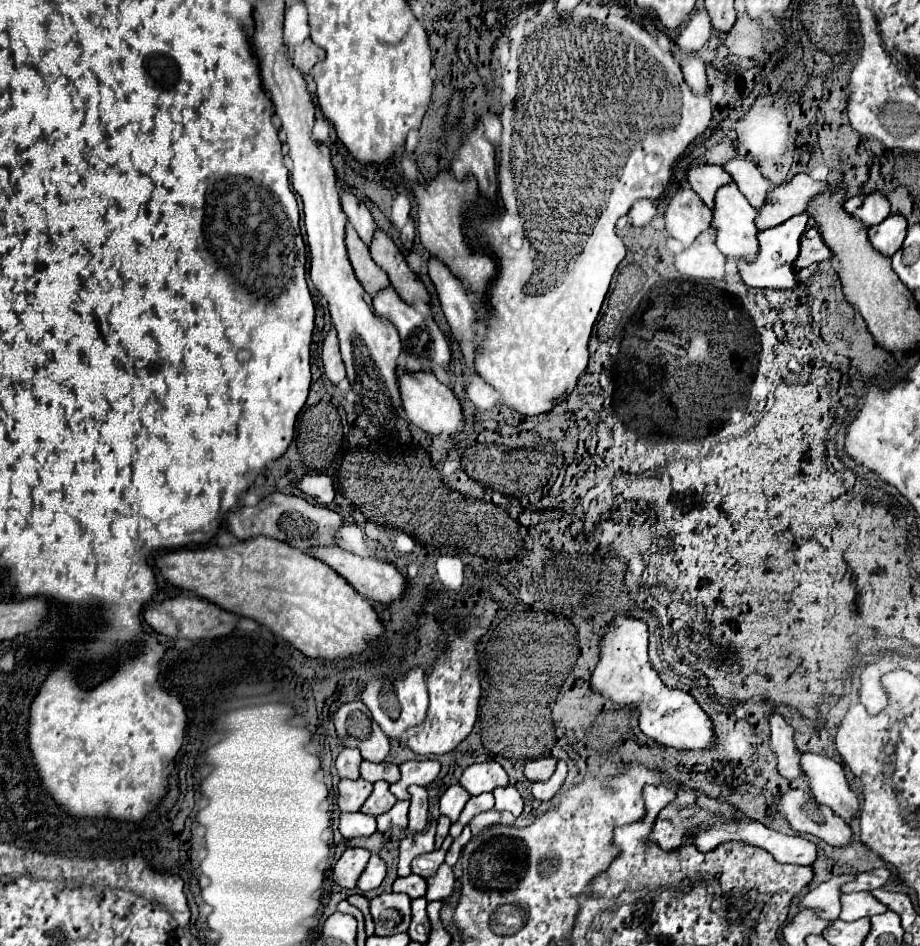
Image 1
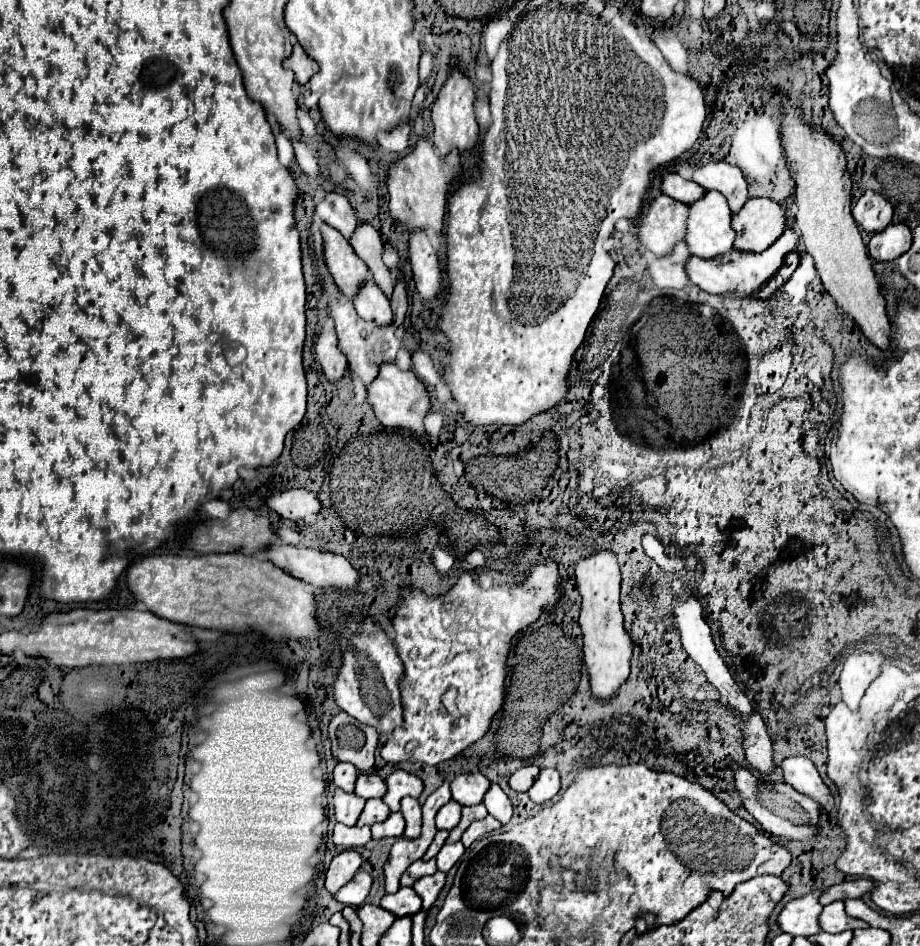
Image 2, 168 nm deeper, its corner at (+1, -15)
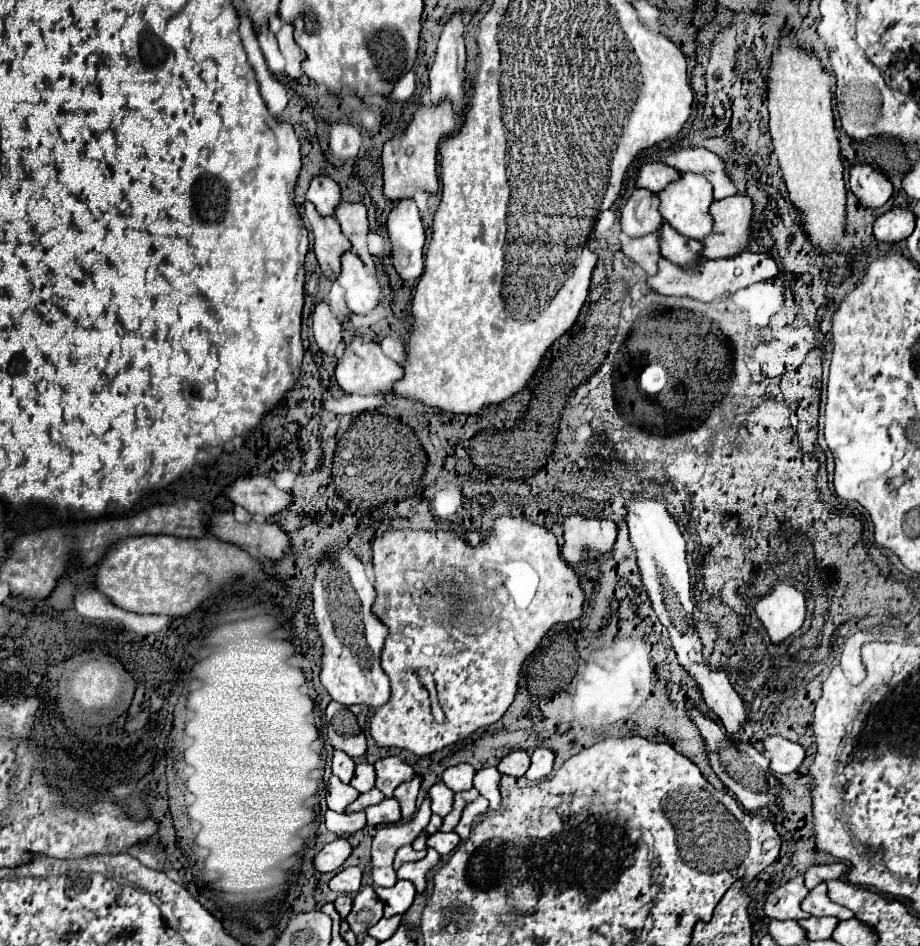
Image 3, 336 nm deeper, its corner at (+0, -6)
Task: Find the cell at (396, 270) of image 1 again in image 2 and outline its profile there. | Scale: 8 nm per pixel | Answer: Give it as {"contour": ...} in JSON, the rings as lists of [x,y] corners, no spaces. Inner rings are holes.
{"contour":[[[358,224],[356,234],[350,236],[350,246],[354,252],[366,262],[374,282],[382,288],[382,292],[390,298],[394,284],[390,280],[390,270],[384,266],[380,254],[382,254],[382,242],[378,232],[370,224]]]}

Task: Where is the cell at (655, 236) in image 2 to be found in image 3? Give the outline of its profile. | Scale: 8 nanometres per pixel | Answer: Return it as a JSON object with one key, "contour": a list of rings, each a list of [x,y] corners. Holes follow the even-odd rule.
{"contour":[[[635,189],[635,193],[627,199],[621,209],[621,229],[629,237],[643,237],[649,233],[657,233],[661,223],[665,223],[659,213],[659,197],[649,189]]]}

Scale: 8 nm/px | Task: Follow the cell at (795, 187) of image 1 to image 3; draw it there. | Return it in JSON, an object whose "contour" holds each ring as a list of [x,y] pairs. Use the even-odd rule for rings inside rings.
{"contour":[[[733,195],[715,201],[711,207],[715,229],[703,241],[703,257],[727,259],[743,253],[753,239],[753,199],[749,195]]]}

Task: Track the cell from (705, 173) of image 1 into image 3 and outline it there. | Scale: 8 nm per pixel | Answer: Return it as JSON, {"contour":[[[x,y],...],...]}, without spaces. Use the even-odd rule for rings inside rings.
{"contour":[[[647,163],[641,167],[639,175],[637,175],[637,187],[645,187],[651,189],[653,193],[663,191],[669,183],[673,183],[673,179],[681,179],[681,173],[665,163]]]}

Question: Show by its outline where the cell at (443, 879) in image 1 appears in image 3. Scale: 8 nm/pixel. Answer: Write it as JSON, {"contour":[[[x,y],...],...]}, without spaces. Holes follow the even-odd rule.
{"contour":[[[429,849],[425,859],[415,861],[415,863],[403,863],[401,869],[397,871],[397,877],[399,879],[409,879],[415,885],[417,893],[423,893],[425,885],[427,885],[427,873],[439,863],[439,859],[441,859],[439,853],[433,851],[433,849]]]}

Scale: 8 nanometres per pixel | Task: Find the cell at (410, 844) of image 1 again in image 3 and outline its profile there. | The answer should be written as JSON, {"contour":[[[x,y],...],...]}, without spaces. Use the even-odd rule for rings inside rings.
{"contour":[[[429,797],[423,799],[423,805],[419,807],[417,815],[411,821],[389,825],[377,831],[373,837],[373,847],[371,847],[371,863],[373,863],[373,881],[379,887],[393,887],[397,881],[397,875],[393,871],[393,859],[399,847],[413,843],[421,831],[429,825],[431,819],[431,805]]]}

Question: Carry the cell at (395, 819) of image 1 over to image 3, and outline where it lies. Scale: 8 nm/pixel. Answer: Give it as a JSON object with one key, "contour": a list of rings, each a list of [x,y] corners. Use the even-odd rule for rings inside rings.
{"contour":[[[385,799],[379,805],[367,807],[365,813],[367,813],[367,825],[371,827],[383,827],[401,821],[401,809],[395,799]]]}

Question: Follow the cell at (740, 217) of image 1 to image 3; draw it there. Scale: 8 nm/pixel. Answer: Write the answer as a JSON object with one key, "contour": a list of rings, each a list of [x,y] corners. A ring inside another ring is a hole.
{"contour":[[[683,173],[683,177],[677,183],[671,183],[667,189],[659,191],[657,195],[661,199],[661,215],[681,235],[685,235],[689,239],[703,241],[713,231],[713,215],[709,211],[711,203],[715,201],[713,199],[713,185],[703,175]]]}

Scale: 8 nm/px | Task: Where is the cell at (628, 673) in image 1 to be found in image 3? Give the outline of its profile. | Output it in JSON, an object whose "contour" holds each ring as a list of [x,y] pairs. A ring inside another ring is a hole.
{"contour":[[[569,517],[563,523],[563,557],[571,565],[601,559],[607,555],[617,539],[617,527],[609,519]]]}

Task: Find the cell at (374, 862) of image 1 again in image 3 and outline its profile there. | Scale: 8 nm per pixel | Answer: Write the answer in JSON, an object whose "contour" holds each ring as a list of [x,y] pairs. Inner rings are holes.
{"contour":[[[347,867],[341,869],[331,881],[329,887],[335,893],[343,893],[343,895],[355,895],[361,889],[361,869],[359,867]]]}

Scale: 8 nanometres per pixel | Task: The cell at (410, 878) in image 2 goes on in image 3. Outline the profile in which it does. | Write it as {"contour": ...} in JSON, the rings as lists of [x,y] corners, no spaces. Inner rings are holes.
{"contour":[[[405,845],[405,847],[401,847],[399,851],[397,851],[397,855],[395,855],[395,869],[399,869],[403,863],[409,863],[409,861],[419,861],[419,859],[423,859],[427,853],[425,851],[415,851],[411,845]]]}

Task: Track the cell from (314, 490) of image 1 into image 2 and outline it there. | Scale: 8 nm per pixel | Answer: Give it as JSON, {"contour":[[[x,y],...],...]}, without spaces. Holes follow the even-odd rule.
{"contour":[[[284,490],[266,498],[264,508],[286,520],[312,520],[320,512],[320,502],[304,490]]]}

